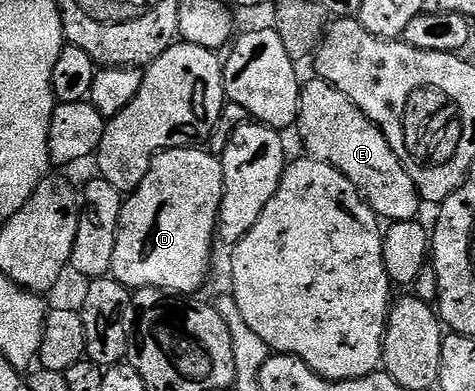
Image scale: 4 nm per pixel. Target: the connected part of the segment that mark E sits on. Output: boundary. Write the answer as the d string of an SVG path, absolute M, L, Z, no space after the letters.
M313 81L302 86L302 99L298 102L296 131L306 145L305 153L317 162L327 162L342 173L358 189L362 199L373 208L379 219L415 221L419 217L418 209L423 209L424 203L412 184L412 176L408 176L380 128L369 122L360 108L348 100L348 96L324 81Z

